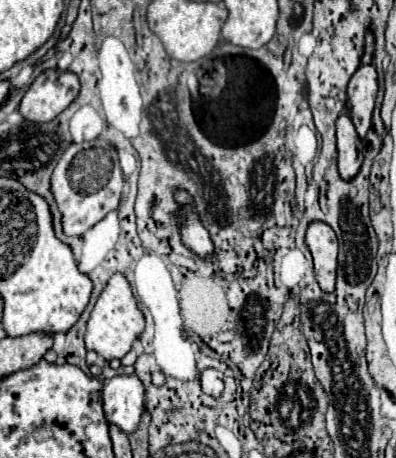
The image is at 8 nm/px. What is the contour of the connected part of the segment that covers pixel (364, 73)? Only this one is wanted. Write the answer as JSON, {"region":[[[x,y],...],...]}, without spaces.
{"region":[[[360,66],[348,84],[348,114],[356,126],[358,136],[364,140],[366,132],[372,128],[372,110],[378,92],[374,66]]]}

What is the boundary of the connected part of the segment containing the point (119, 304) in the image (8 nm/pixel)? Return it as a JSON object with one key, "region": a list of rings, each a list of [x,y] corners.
{"region":[[[116,272],[108,280],[106,288],[102,290],[102,294],[90,314],[88,328],[86,328],[86,350],[98,352],[104,360],[122,358],[132,348],[132,342],[140,336],[142,330],[144,330],[144,314],[138,308],[138,302],[132,294],[128,280],[120,272]]]}

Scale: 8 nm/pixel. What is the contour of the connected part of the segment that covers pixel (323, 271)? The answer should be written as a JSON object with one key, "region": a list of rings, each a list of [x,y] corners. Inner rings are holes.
{"region":[[[312,222],[306,232],[306,244],[314,258],[316,280],[324,292],[332,292],[336,286],[336,266],[338,266],[338,240],[332,228],[324,222]]]}

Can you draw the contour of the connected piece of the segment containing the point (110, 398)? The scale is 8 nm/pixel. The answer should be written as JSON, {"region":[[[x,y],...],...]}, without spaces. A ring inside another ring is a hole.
{"region":[[[134,374],[114,376],[104,382],[102,408],[108,424],[118,426],[124,434],[132,434],[144,410],[144,384]]]}

